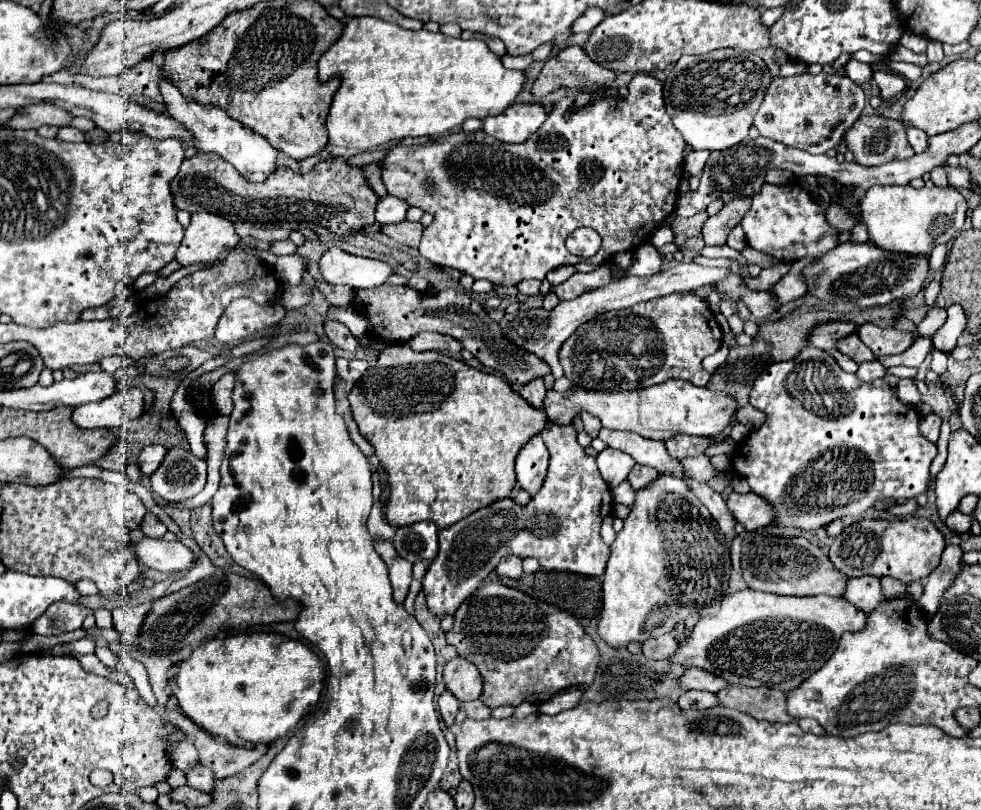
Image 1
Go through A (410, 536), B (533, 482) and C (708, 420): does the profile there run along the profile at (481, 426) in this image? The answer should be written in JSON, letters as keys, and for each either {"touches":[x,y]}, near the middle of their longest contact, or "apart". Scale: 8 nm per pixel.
{"A":{"touches":[420,521]},"B":{"touches":[517,456]},"C":{"touches":[546,414]}}

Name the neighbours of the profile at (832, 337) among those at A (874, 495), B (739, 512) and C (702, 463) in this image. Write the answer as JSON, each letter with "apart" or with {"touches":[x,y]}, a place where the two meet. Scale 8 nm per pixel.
{"A":{"touches":[820,348]},"B":"apart","C":"apart"}

